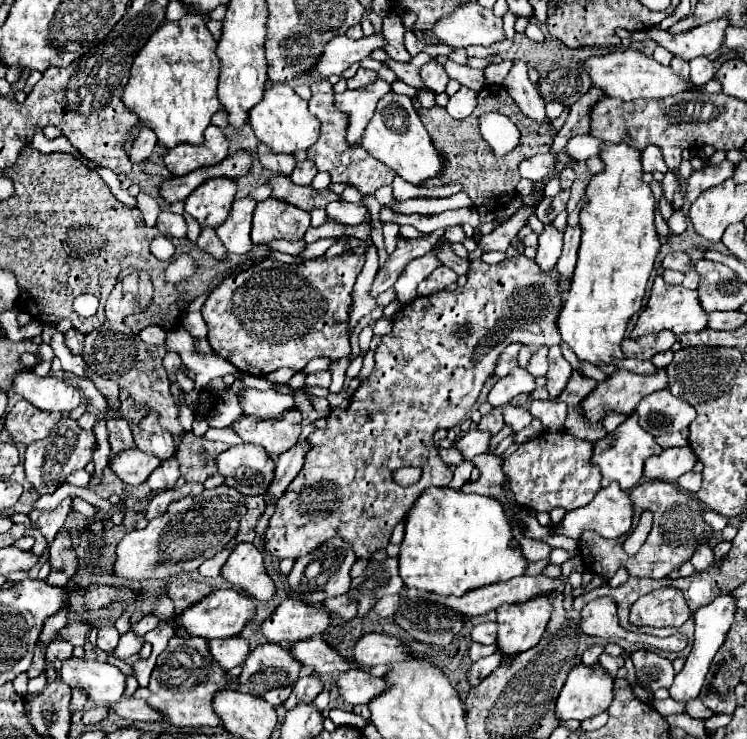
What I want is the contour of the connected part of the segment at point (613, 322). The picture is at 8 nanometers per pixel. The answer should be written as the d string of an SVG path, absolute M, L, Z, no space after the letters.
M605 142L601 148L601 160L605 162L605 170L591 178L585 192L589 202L583 206L579 216L583 228L579 260L571 290L565 294L565 304L559 316L563 342L581 362L593 366L625 358L621 352L621 340L627 322L641 310L647 280L661 248L653 224L655 198L649 184L641 180L641 152L625 142Z

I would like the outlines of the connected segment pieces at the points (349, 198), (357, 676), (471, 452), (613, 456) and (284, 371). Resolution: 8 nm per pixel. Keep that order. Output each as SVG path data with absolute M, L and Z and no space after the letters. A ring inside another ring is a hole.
M345 188L343 190L343 194L341 194L341 200L345 200L345 202L353 202L353 204L359 204L359 206L365 206L367 208L367 204L363 202L363 196L361 196L361 192L359 190L355 190L355 188Z
M349 670L339 676L339 694L349 704L369 704L387 688L385 678L375 678L365 670Z
M475 428L475 430L469 430L463 438L455 440L455 446L459 446L465 460L471 460L477 454L485 454L489 448L489 442L491 442L491 436L487 434L487 430L483 432Z
M635 412L611 434L607 434L607 438L599 440L597 446L595 446L595 454L593 454L593 462L595 466L599 466L601 470L601 488L609 486L609 482L619 482L621 490L629 492L643 476L643 464L649 456L655 456L655 454L661 454L663 448L657 446L655 438L645 432L639 424L637 424L637 418L635 418Z
M281 368L281 370L277 370L277 372L267 374L265 378L267 378L269 382L281 382L281 384L285 384L285 382L289 382L289 380L293 378L293 374L295 374L295 370L291 370L291 368Z

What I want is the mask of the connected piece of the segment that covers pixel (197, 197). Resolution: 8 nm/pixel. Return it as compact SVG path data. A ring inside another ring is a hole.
M211 178L191 192L185 200L185 212L201 224L201 230L207 226L221 226L227 220L235 192L237 182L231 178Z

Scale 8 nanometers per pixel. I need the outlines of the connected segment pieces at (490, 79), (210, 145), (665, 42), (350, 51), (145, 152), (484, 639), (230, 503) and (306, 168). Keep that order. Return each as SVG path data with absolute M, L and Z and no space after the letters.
M505 60L499 64L488 65L483 73L485 75L487 84L502 84L505 76L509 73L511 66L513 65L512 61Z
M209 126L205 132L205 142L199 146L179 144L165 154L165 166L173 176L185 176L203 166L215 166L223 162L229 152L229 144L221 128Z
M721 18L677 36L661 28L651 28L647 30L647 38L655 40L659 46L673 52L673 56L681 56L683 60L693 60L695 56L709 56L719 48L723 48L723 34L727 26L729 26L727 18Z
M383 32L363 36L359 40L351 40L347 36L335 36L327 46L323 56L319 58L315 70L311 76L315 78L327 78L331 74L341 74L345 72L351 64L363 60L375 50L385 50L387 42L383 38Z
M141 126L141 134L139 134L139 138L137 138L133 150L129 152L129 160L131 160L133 164L135 164L135 162L143 162L143 160L147 160L147 158L151 156L151 152L153 152L155 144L157 144L157 138L155 138L153 130Z
M483 622L483 624L475 626L471 632L471 638L473 638L473 642L479 642L479 644L495 644L497 624L495 622Z
M221 484L213 490L203 490L201 496L189 496L169 504L163 516L149 520L143 530L129 530L117 544L117 560L113 572L121 578L147 580L171 578L197 570L205 560L221 552L239 530L239 520L247 514L245 496L235 488Z
M303 160L303 162L299 162L299 164L295 166L295 170L293 170L293 174L291 174L291 180L293 180L295 184L311 184L313 178L315 178L315 174L317 174L315 162Z

